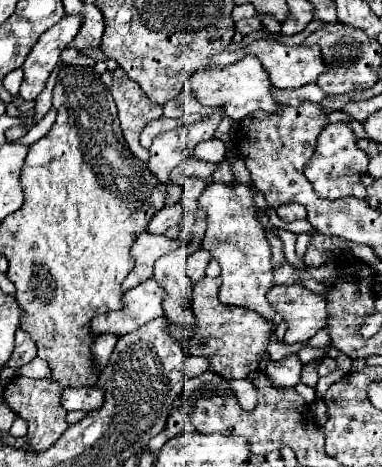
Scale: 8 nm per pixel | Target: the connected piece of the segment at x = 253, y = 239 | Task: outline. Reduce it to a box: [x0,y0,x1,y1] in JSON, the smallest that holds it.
[198,183,282,325]

